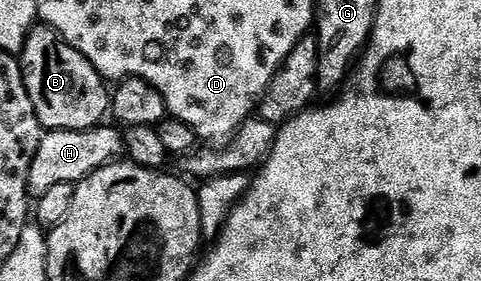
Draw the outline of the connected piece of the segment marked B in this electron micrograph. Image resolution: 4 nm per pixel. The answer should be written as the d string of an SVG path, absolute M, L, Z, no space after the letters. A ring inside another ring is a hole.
M33 27L27 31L24 44L18 50L20 56L20 85L18 81L18 93L24 96L30 112L36 116L36 121L41 125L41 130L51 131L86 131L97 128L103 117L109 116L108 99L109 86L105 78L96 72L94 66L89 63L78 51L70 46L61 44L55 33L47 27Z

